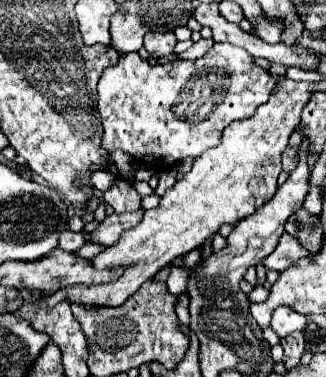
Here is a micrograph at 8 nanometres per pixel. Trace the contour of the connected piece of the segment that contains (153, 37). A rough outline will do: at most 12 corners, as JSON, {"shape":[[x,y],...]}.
{"shape":[[171,31],[145,35],[151,57],[171,55],[177,39]]}

